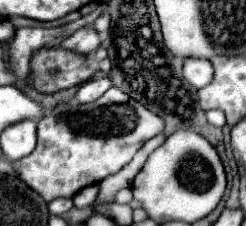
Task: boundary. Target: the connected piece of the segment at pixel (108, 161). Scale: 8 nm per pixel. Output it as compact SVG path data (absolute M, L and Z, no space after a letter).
M115 86L91 104L73 104L71 108L69 104L59 104L39 120L37 148L17 162L19 176L47 202L53 198L73 198L83 188L117 174L149 138L163 132L163 126L159 116L147 112L147 108Z

